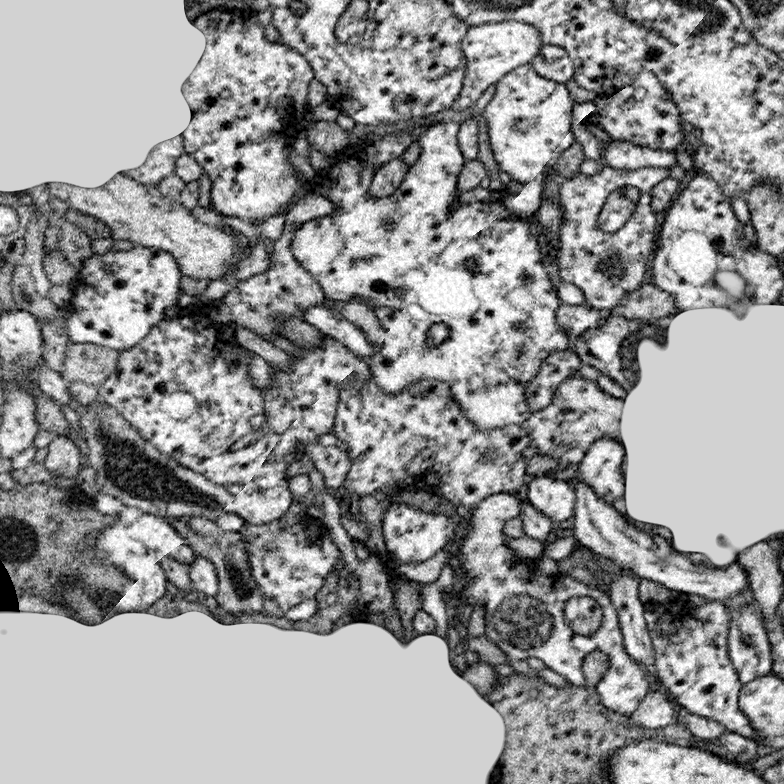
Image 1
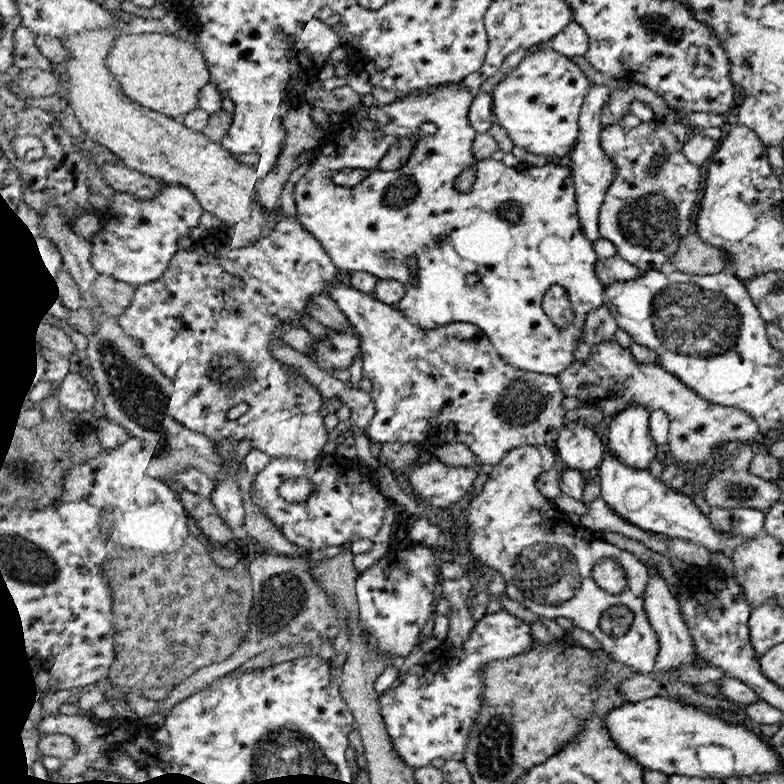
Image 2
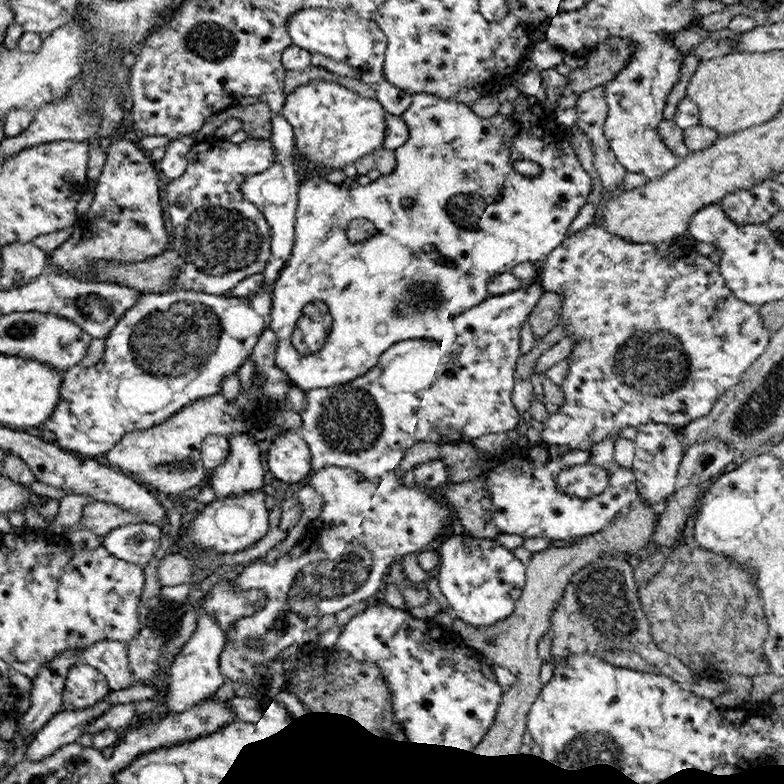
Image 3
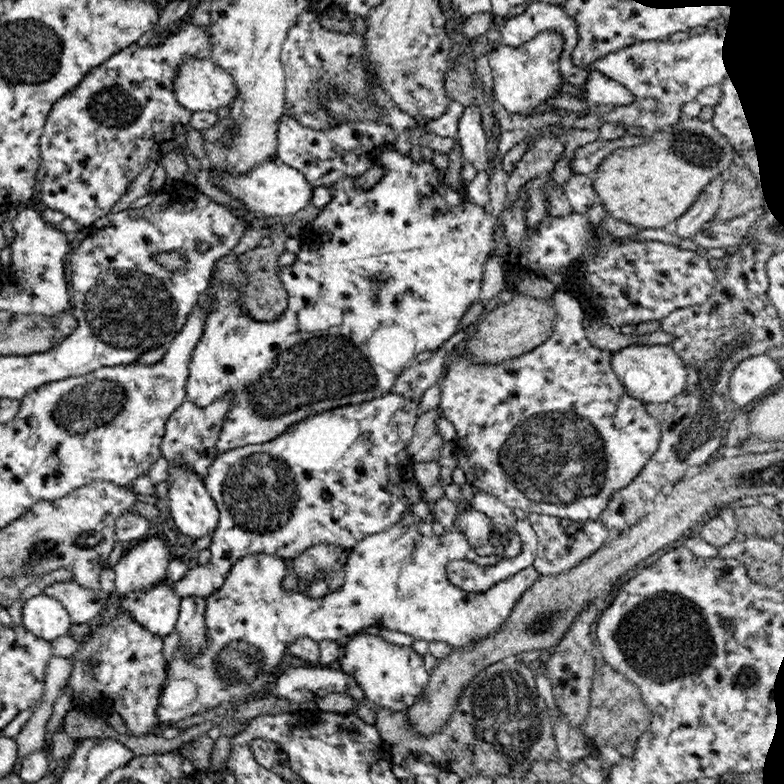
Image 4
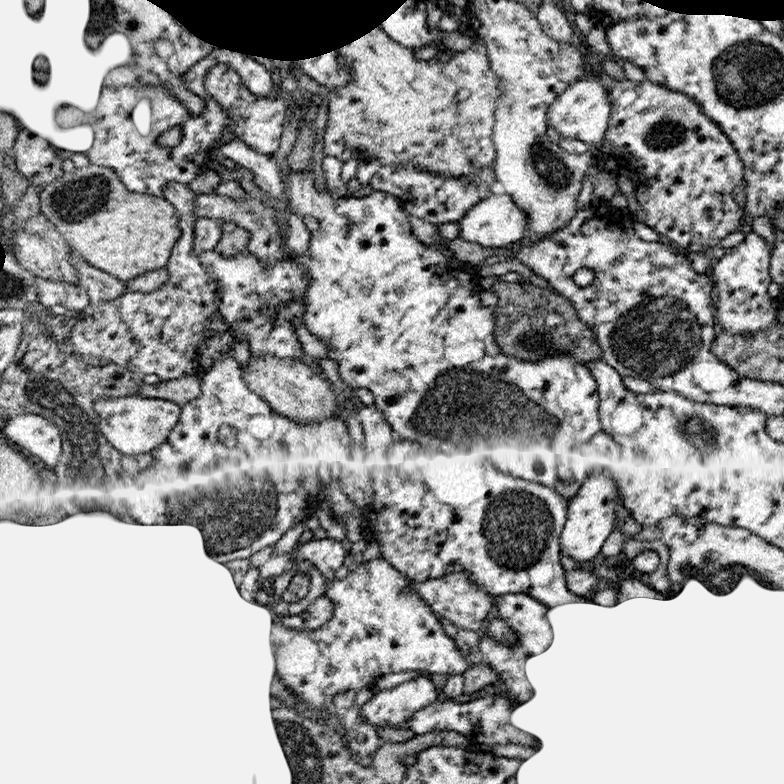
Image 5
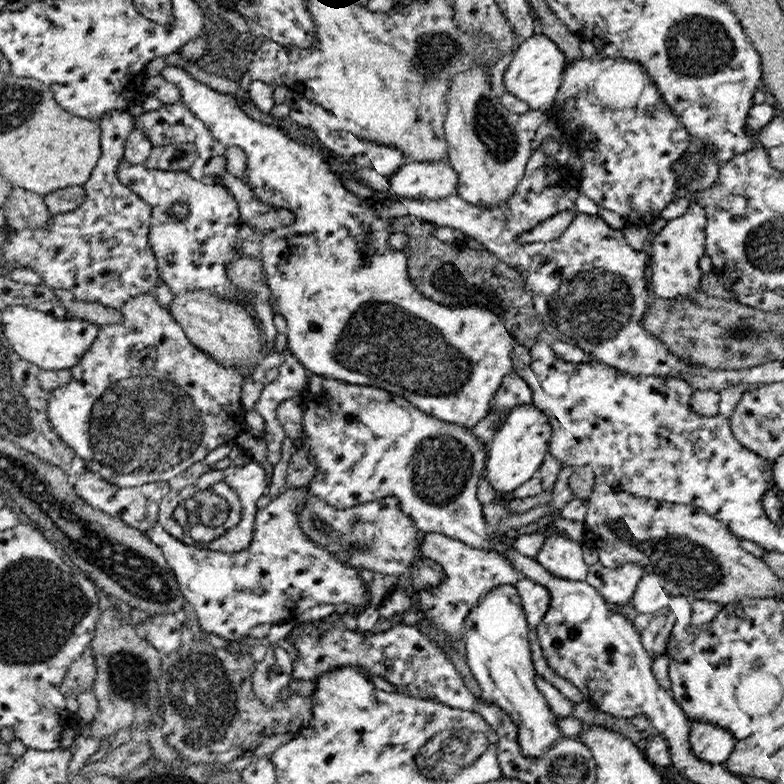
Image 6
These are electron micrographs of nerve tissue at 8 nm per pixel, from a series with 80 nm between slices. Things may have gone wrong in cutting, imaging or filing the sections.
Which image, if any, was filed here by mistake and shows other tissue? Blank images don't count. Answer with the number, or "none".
none

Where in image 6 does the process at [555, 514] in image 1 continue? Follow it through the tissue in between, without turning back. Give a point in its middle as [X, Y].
[523, 443]

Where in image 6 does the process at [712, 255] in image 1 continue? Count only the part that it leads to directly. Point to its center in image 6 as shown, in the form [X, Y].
[677, 250]

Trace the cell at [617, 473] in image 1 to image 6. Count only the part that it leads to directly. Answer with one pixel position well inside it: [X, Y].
[559, 556]

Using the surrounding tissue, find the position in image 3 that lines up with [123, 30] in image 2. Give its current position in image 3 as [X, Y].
[768, 47]

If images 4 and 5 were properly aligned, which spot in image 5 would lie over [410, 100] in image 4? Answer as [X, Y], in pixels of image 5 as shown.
[366, 140]

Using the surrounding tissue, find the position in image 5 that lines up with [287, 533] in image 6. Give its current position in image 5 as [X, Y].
[367, 603]

